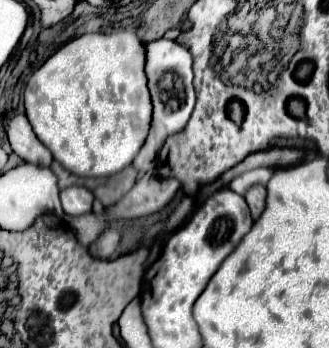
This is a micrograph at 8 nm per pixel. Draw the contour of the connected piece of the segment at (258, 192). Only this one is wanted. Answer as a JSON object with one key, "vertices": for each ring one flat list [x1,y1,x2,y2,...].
{"vertices":[[253,186,247,194,245,194,245,200,251,208,251,218,257,220,261,216,261,212,265,210,265,198,267,198,267,190,265,186]]}

